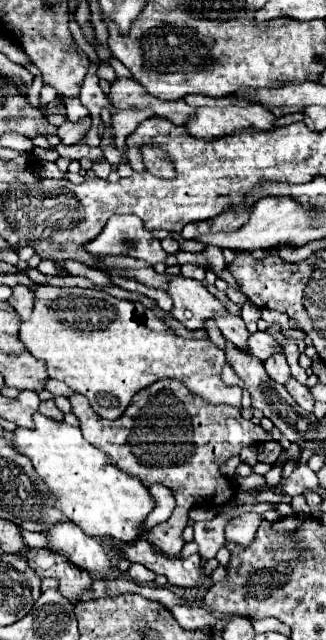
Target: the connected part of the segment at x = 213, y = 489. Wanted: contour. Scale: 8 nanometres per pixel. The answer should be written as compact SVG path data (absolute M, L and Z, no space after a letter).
M172 378L158 380L136 392L126 412L112 422L96 416L82 394L74 392L68 400L74 416L80 420L84 438L102 450L110 464L116 468L120 466L124 474L138 478L144 486L164 484L174 492L176 508L172 516L146 532L146 540L170 558L174 558L184 546L180 534L188 522L192 506L218 508L234 498L235 491L229 479L222 476L220 466L228 458L238 456L242 448L260 446L272 440L272 432L266 432L260 424L256 426L250 420L244 420L240 410L212 406Z

